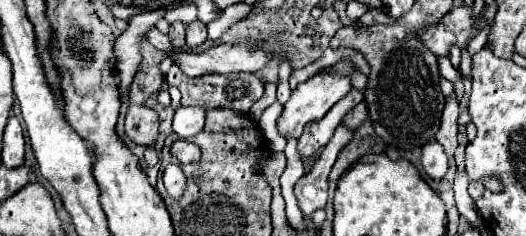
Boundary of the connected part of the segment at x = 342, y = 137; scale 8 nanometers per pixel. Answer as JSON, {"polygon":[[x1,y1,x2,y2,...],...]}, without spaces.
{"polygon":[[338,125,330,143,322,149,310,173,298,179,294,185,294,195,298,199,298,207,306,217,312,217,314,211,326,207,328,199,328,175,338,159,338,153,352,141,354,131,346,125]]}

